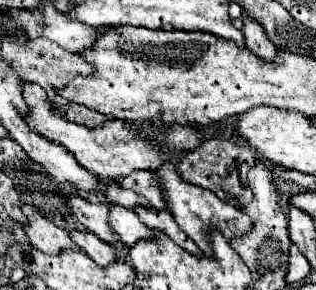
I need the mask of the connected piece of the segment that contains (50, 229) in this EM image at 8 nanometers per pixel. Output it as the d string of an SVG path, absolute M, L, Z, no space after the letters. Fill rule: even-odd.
M23 206L25 216L29 218L29 224L23 226L27 238L31 240L31 246L45 252L45 254L59 254L61 250L77 250L81 252L73 240L69 238L69 234L55 226L51 220L43 218L35 208L31 206Z

